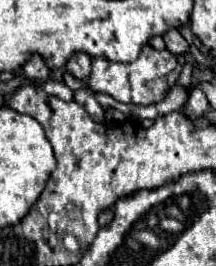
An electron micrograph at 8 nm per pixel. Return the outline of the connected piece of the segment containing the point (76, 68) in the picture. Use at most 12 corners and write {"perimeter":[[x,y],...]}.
{"perimeter":[[83,52],[67,62],[67,72],[77,80],[91,74],[91,58]]}

